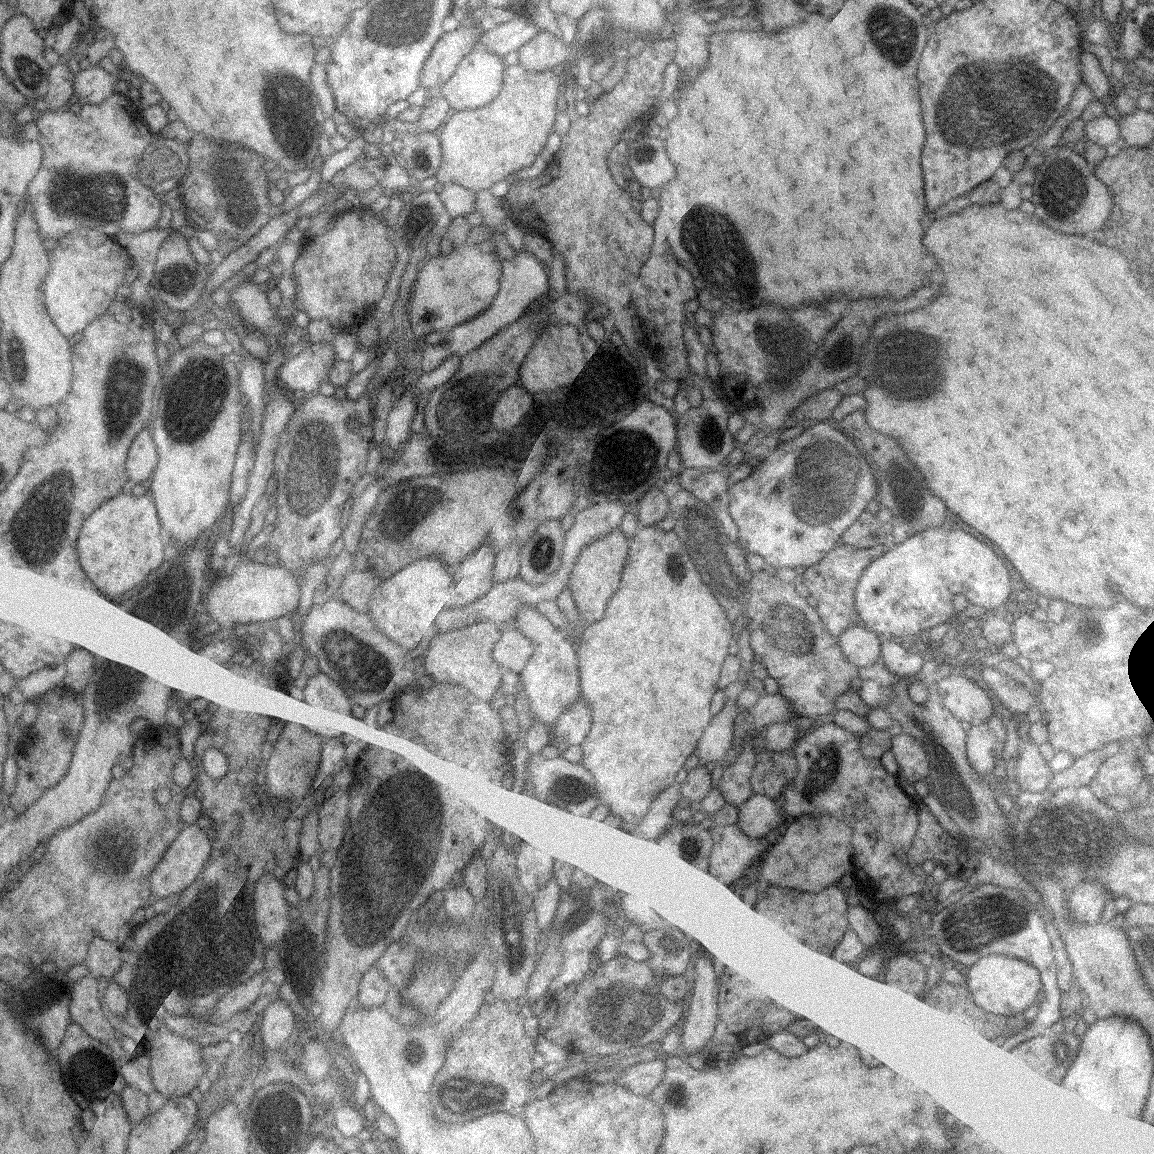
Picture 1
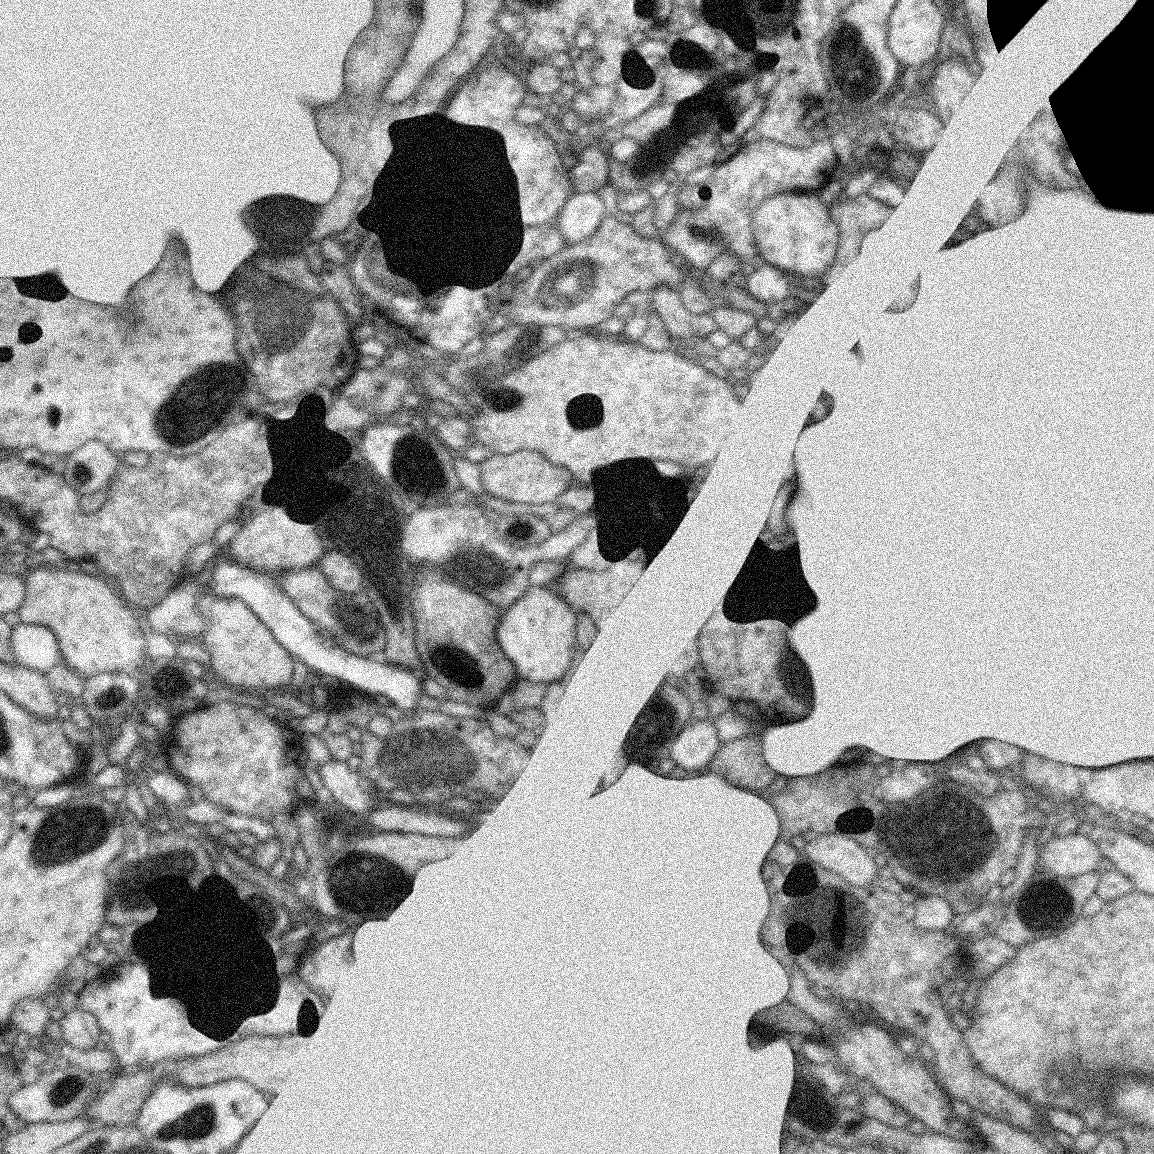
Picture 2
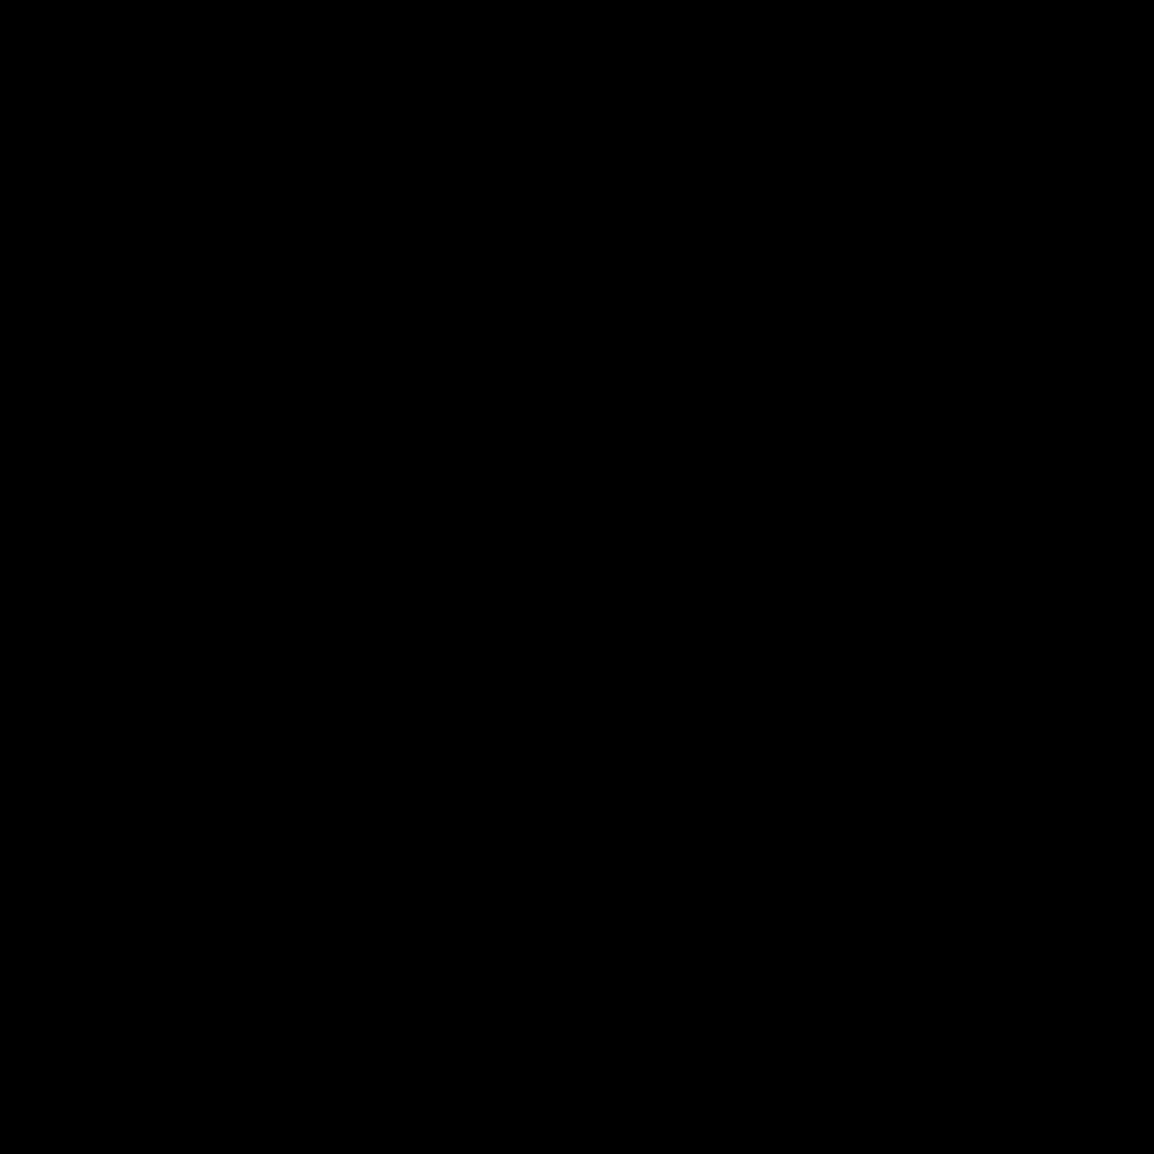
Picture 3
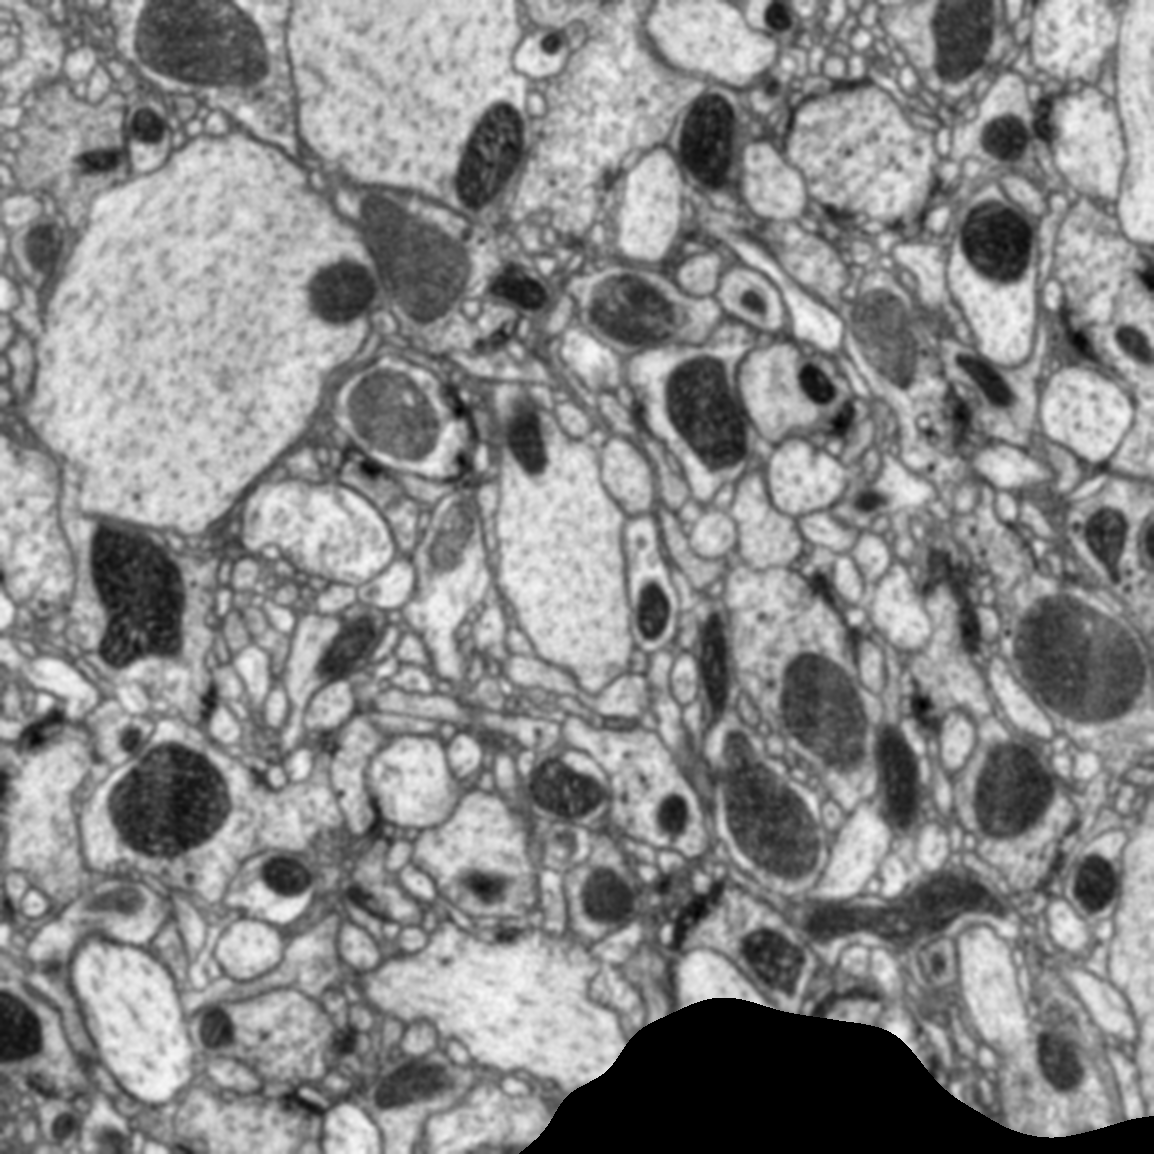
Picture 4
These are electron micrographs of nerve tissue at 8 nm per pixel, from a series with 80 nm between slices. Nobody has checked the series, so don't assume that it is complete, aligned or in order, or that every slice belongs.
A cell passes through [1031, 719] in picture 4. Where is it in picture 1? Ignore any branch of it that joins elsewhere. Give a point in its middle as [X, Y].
[182, 867]

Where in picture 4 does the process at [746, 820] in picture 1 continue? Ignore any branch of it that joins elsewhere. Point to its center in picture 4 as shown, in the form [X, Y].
[464, 754]

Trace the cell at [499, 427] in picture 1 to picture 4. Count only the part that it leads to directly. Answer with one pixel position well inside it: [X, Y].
[697, 276]

